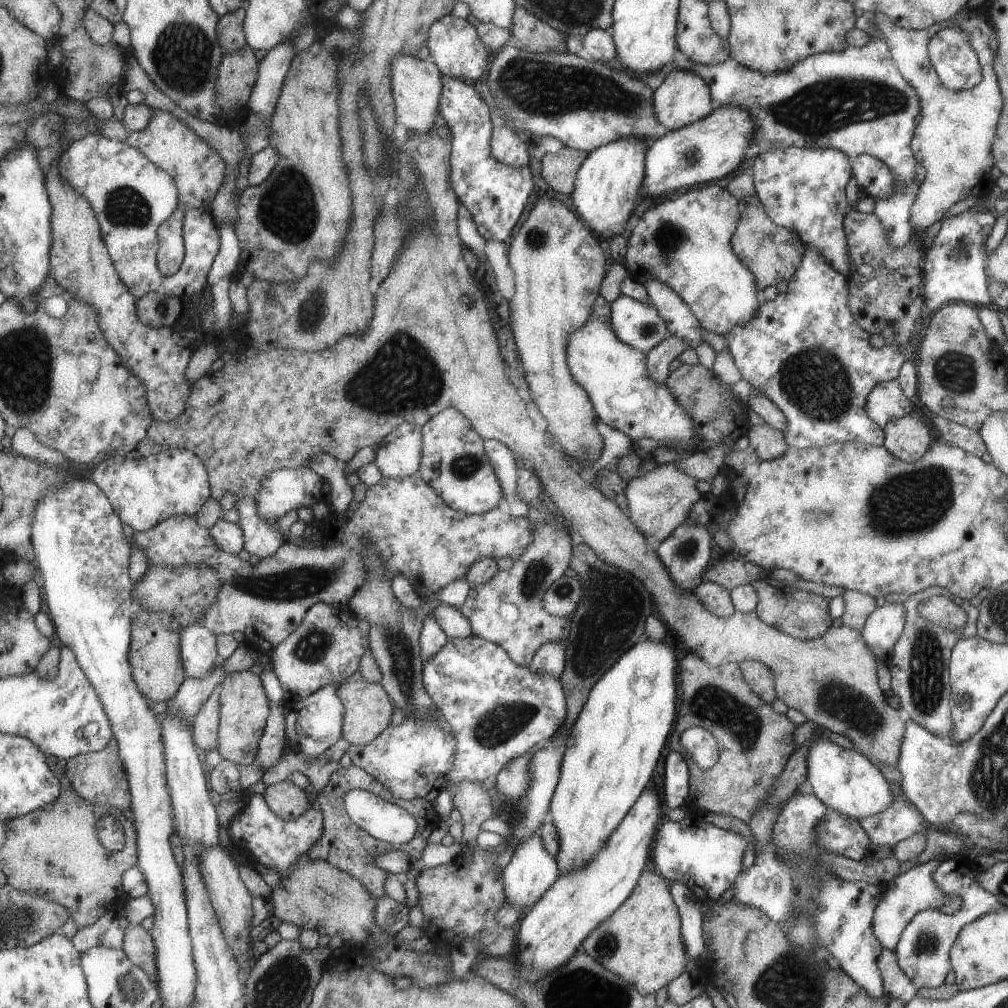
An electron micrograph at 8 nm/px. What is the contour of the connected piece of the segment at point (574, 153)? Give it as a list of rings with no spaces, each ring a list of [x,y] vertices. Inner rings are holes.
[[[563,146],[555,154],[545,154],[537,166],[543,188],[549,184],[553,190],[561,194],[569,194],[574,190],[574,179],[577,168],[588,154]]]

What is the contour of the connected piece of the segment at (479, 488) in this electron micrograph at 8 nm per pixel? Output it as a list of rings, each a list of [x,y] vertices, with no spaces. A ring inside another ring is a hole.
[[[445,408],[433,416],[428,423],[420,427],[421,449],[418,472],[421,480],[427,481],[436,494],[448,508],[466,515],[479,515],[503,506],[503,497],[496,472],[489,464],[488,456],[485,456],[484,439],[482,439],[471,426],[467,417],[457,412],[455,408]]]

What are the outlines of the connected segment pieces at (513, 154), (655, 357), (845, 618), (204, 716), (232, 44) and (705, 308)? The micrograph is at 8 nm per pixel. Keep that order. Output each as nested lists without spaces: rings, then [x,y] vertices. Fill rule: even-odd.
[[[507,123],[493,128],[489,150],[501,164],[527,166],[527,146],[519,140],[519,136],[515,136],[513,130],[509,130]]]
[[[668,335],[660,344],[651,348],[647,353],[648,372],[653,382],[663,382],[669,375],[669,364],[689,348],[689,342],[685,342],[679,336]]]
[[[845,589],[841,594],[843,598],[844,608],[841,614],[842,626],[849,626],[853,630],[862,631],[864,624],[868,621],[868,617],[876,611],[876,601],[873,596]]]
[[[219,687],[212,692],[208,700],[205,700],[204,706],[192,720],[193,732],[191,732],[191,738],[193,738],[193,744],[205,754],[210,750],[217,750],[217,732],[220,727],[218,694]]]
[[[246,4],[220,17],[216,25],[217,40],[220,41],[222,54],[237,52],[247,43],[244,38],[244,15]]]
[[[709,184],[693,188],[681,196],[670,197],[659,204],[649,206],[639,218],[627,240],[625,265],[629,276],[643,283],[643,278],[659,280],[675,290],[688,305],[699,326],[708,332],[725,336],[737,324],[753,320],[761,302],[757,300],[757,286],[751,270],[737,260],[733,253],[731,238],[738,220],[738,201],[725,188]]]

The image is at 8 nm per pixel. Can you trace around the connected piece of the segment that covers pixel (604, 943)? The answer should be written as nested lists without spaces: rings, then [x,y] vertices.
[[[645,872],[640,876],[639,883],[633,888],[632,895],[628,897],[603,922],[597,924],[592,932],[581,942],[579,949],[592,960],[601,964],[603,968],[617,974],[623,981],[633,984],[639,994],[653,993],[665,987],[671,980],[677,979],[685,970],[688,959],[685,958],[685,944],[679,934],[679,916],[677,906],[669,894],[669,884],[653,872]]]

